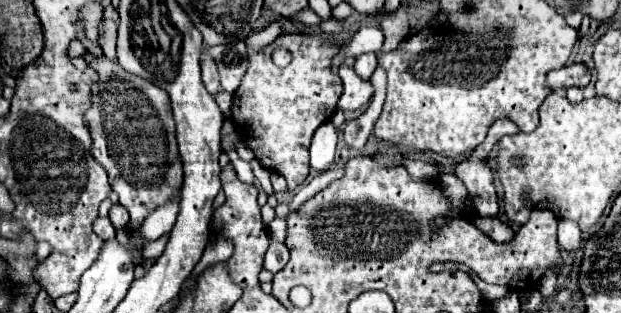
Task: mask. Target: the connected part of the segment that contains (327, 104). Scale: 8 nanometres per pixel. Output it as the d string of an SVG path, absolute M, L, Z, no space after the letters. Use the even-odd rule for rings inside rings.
M286 34L278 36L272 44L260 52L250 52L248 70L242 78L240 88L234 92L234 128L240 134L260 164L268 170L276 170L288 182L288 190L300 186L308 168L310 140L320 124L332 118L338 96L342 94L342 80L332 72L332 58L338 48L318 36L308 34ZM284 46L292 54L292 62L286 68L278 68L272 62L274 48Z

